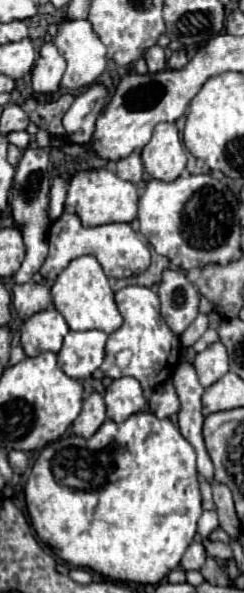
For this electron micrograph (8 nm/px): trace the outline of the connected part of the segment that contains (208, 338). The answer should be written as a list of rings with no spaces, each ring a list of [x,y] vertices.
[[[207,329],[203,335],[201,335],[201,339],[193,345],[193,351],[201,351],[201,349],[205,349],[207,345],[211,345],[211,343],[215,343],[219,339],[219,335],[217,335],[217,331],[215,329]]]

